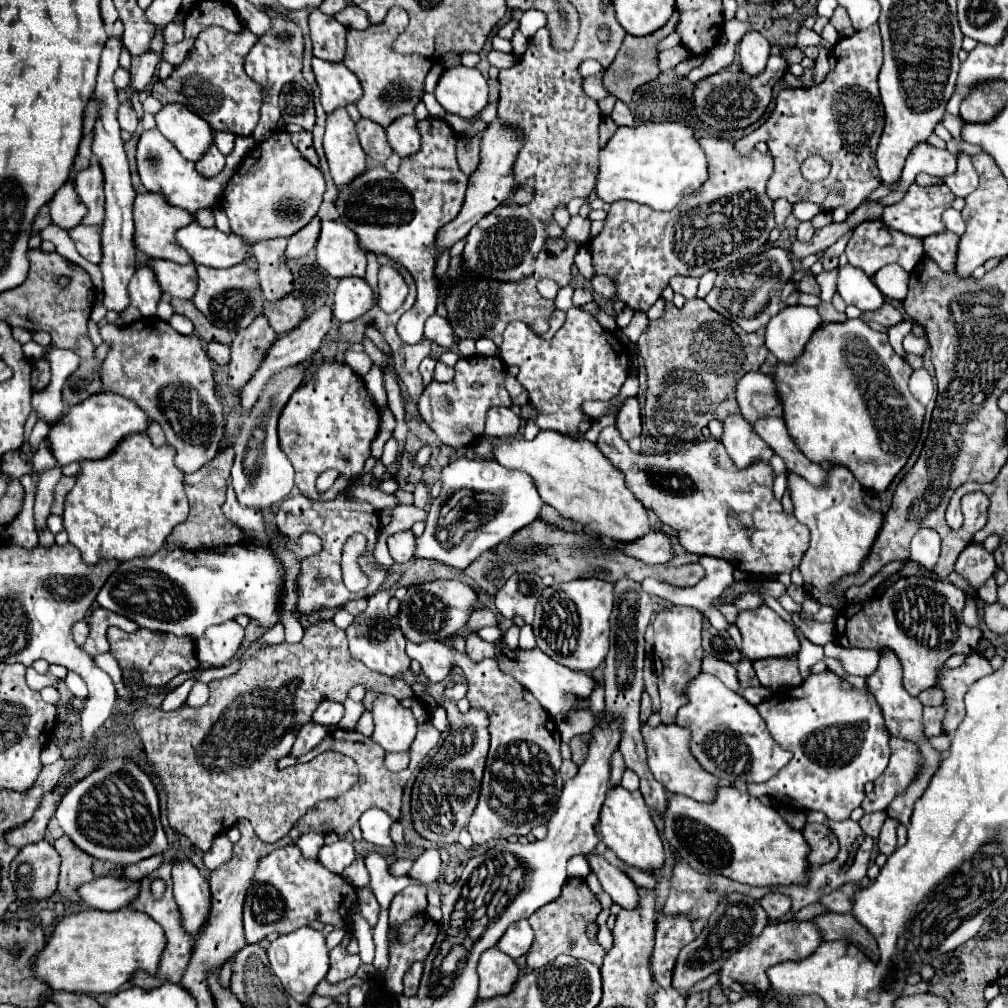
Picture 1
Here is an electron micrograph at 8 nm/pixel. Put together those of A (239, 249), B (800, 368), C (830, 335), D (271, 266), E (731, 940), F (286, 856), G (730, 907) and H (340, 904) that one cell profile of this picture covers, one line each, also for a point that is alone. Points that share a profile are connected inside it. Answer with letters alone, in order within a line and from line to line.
A
B C
D
E G
F H

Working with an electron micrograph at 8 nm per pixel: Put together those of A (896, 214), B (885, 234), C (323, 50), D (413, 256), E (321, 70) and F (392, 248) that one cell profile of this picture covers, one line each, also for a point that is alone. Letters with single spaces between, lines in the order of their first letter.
A
B
C
D F
E

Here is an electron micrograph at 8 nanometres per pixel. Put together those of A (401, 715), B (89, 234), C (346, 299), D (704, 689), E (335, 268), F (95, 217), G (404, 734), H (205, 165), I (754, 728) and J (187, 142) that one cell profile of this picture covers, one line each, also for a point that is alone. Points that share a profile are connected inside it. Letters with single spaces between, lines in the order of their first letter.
A G
B
C
D I
E
F
H
J

